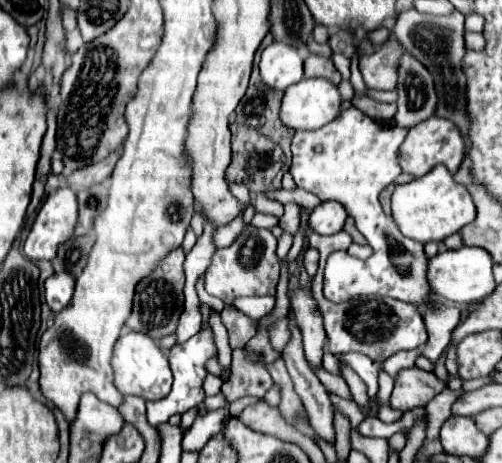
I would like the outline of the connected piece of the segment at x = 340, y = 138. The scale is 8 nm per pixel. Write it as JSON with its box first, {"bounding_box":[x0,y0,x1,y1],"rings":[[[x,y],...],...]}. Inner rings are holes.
{"bounding_box":[290,107,434,309],"rings":[[[356,107],[342,111],[336,121],[316,131],[294,133],[294,159],[290,167],[294,183],[300,189],[318,195],[322,201],[334,199],[344,203],[348,215],[354,217],[358,231],[374,249],[374,253],[366,261],[354,259],[346,251],[334,251],[328,257],[324,273],[324,297],[328,301],[340,303],[356,295],[388,295],[416,307],[422,305],[428,309],[434,305],[434,293],[426,277],[428,257],[424,253],[424,245],[404,237],[394,217],[386,215],[382,211],[382,205],[378,203],[382,189],[394,183],[402,173],[402,167],[398,163],[398,147],[402,145],[404,137],[406,129],[384,127]],[[316,145],[324,145],[322,153],[314,151]]]}

